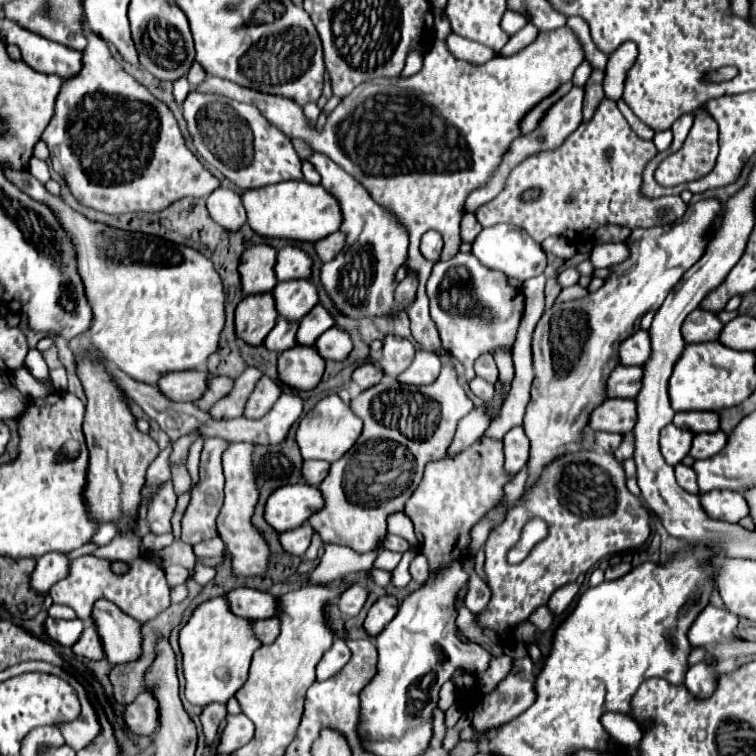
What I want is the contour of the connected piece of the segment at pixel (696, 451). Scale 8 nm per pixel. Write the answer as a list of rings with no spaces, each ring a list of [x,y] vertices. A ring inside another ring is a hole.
[[[716,430],[710,434],[696,434],[692,448],[690,448],[690,456],[694,456],[696,460],[710,458],[726,446],[726,440],[728,440],[728,436],[722,430]]]

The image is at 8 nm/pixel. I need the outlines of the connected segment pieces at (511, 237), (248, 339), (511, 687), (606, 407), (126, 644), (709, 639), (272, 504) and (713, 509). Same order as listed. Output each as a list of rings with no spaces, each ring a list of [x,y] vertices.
[[[494,226],[494,228],[484,228],[478,238],[472,244],[474,256],[492,270],[504,272],[508,278],[526,282],[528,278],[534,278],[542,274],[547,265],[547,257],[540,244],[536,243],[524,230],[516,226]]]
[[[272,292],[246,296],[236,308],[236,334],[246,344],[260,346],[268,332],[274,328],[278,312],[274,310]]]
[[[529,656],[512,662],[512,670],[510,674],[490,692],[484,696],[482,704],[478,704],[474,708],[474,718],[472,718],[472,728],[476,730],[476,734],[488,734],[492,730],[498,730],[502,724],[514,720],[516,716],[520,716],[526,708],[530,708],[530,704],[534,704],[536,692],[534,692],[534,664]]]
[[[612,398],[592,412],[588,426],[592,430],[626,434],[634,428],[634,422],[636,422],[634,398]]]
[[[108,600],[94,604],[94,624],[112,666],[134,662],[142,656],[142,624]]]
[[[708,604],[694,620],[688,638],[690,638],[692,646],[708,646],[714,642],[716,644],[728,642],[732,632],[738,628],[738,622],[740,622],[740,618],[730,614],[728,610]]]
[[[310,484],[282,486],[268,498],[264,518],[278,532],[286,532],[302,526],[322,506],[324,498],[318,486]]]
[[[710,490],[700,496],[702,506],[710,518],[718,518],[724,522],[740,522],[750,514],[748,502],[740,492],[732,490]]]

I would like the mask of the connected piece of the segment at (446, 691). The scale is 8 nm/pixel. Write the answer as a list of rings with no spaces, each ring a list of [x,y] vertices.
[[[446,682],[440,690],[440,702],[438,708],[440,710],[448,710],[454,702],[458,700],[458,690],[454,690],[454,682]]]

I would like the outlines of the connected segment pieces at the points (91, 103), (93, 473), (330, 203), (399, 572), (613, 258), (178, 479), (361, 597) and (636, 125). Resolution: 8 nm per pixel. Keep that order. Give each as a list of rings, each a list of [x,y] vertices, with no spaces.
[[[86,32],[86,38],[84,68],[78,76],[64,80],[56,100],[56,114],[42,134],[42,140],[50,148],[52,168],[66,180],[72,196],[80,204],[106,214],[160,212],[186,196],[206,198],[220,186],[220,180],[190,152],[172,110],[154,98],[146,86],[134,80],[124,66],[112,58],[102,38],[92,32]]]
[[[90,348],[76,356],[76,374],[84,386],[88,404],[84,416],[84,436],[90,450],[86,506],[94,522],[116,522],[120,530],[134,526],[134,516],[142,500],[142,486],[146,482],[146,468],[158,456],[158,444],[136,428],[136,418],[128,408],[128,398],[114,382],[108,362],[100,350]]]
[[[304,180],[282,182],[278,186],[264,186],[258,190],[248,190],[242,196],[248,224],[254,232],[266,238],[286,238],[300,242],[318,242],[332,232],[340,230],[342,210],[338,210],[338,200],[322,190],[320,184],[308,184]]]
[[[414,550],[412,552],[406,552],[404,556],[402,556],[402,560],[400,560],[400,564],[394,568],[394,572],[392,572],[392,578],[390,578],[390,586],[394,586],[394,588],[404,588],[412,578],[410,578],[410,572],[408,572],[408,566],[410,566],[410,560],[414,558]]]
[[[608,242],[608,244],[594,244],[590,260],[594,268],[610,268],[624,262],[630,256],[630,248],[626,242]]]
[[[186,462],[172,466],[172,486],[174,486],[176,494],[184,494],[186,490],[190,490],[192,478],[190,478],[190,474],[188,474]]]
[[[362,584],[350,586],[344,594],[338,596],[340,612],[344,612],[346,616],[356,616],[360,612],[360,608],[364,606],[368,594],[370,594],[370,590],[366,586],[362,586]]]
[[[622,100],[617,102],[618,109],[622,109],[622,115],[626,118],[628,124],[632,130],[644,140],[652,140],[654,136],[654,130],[642,122],[633,112],[629,106]]]

